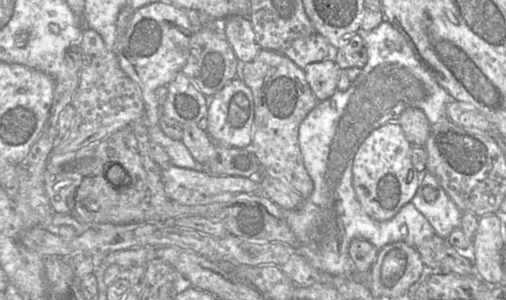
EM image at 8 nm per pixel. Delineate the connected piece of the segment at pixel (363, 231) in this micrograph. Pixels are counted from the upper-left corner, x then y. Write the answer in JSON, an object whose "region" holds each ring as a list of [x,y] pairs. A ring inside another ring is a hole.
{"region":[[[385,18],[371,31],[360,31],[358,34],[363,37],[368,52],[368,61],[360,75],[347,90],[336,90],[330,98],[319,101],[299,126],[298,141],[304,166],[313,182],[313,191],[299,208],[283,210],[284,218],[297,240],[294,251],[319,271],[347,277],[357,272],[349,255],[352,240],[367,240],[379,250],[401,234],[402,241],[398,242],[407,241],[415,248],[435,234],[447,239],[459,227],[462,213],[427,170],[420,173],[419,186],[412,200],[393,218],[377,221],[360,205],[352,183],[352,167],[354,157],[366,137],[386,123],[397,122],[401,113],[409,107],[421,109],[430,125],[442,122],[448,119],[447,103],[455,99],[437,83],[402,34]],[[425,187],[437,191],[433,202],[424,199]]]}

